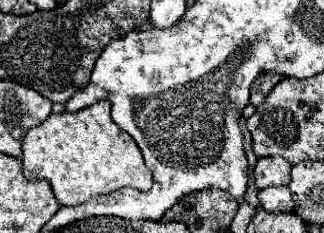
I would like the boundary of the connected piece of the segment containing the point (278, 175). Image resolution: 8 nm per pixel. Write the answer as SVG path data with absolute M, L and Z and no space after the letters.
M265 157L257 161L255 167L255 185L257 189L271 185L289 185L291 165L283 157Z

